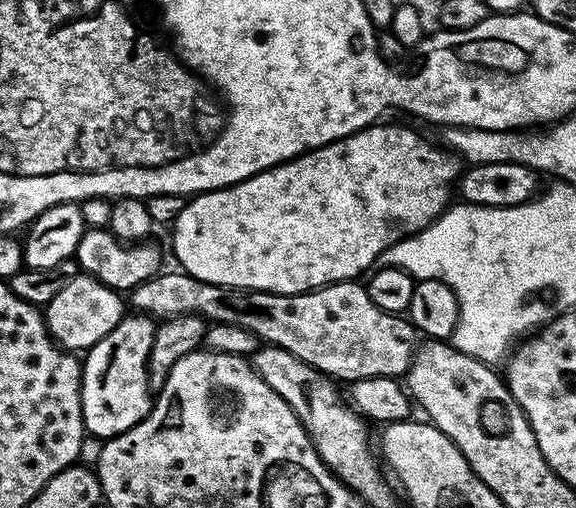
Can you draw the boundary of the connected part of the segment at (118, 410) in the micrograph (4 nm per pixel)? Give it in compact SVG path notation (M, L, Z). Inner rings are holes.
M131 312L105 336L86 351L82 359L83 383L81 384L81 416L88 435L115 438L133 428L150 412L153 391L148 386L147 362L153 348L156 319L142 313Z

